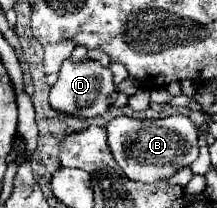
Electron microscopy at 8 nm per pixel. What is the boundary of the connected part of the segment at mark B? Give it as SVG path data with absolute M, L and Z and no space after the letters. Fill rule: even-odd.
M170 115L162 119L132 119L132 117L114 117L106 125L108 147L130 181L156 183L160 179L172 177L176 171L190 167L200 153L198 125L186 115Z

